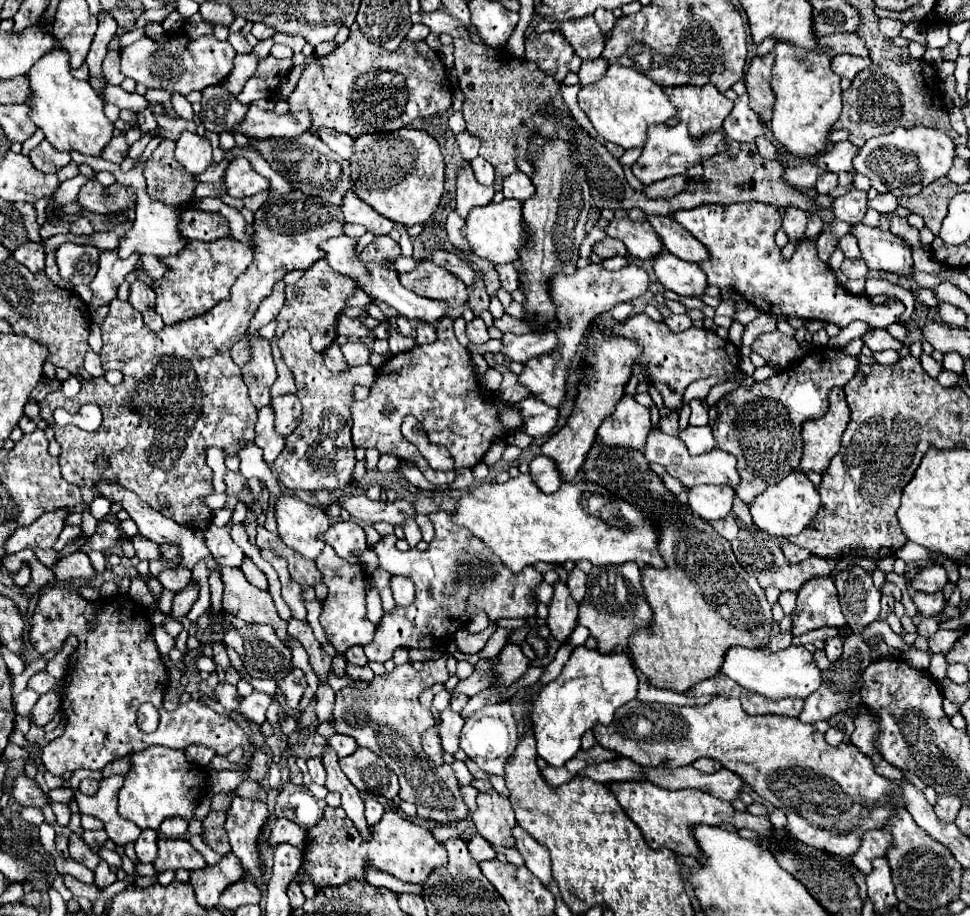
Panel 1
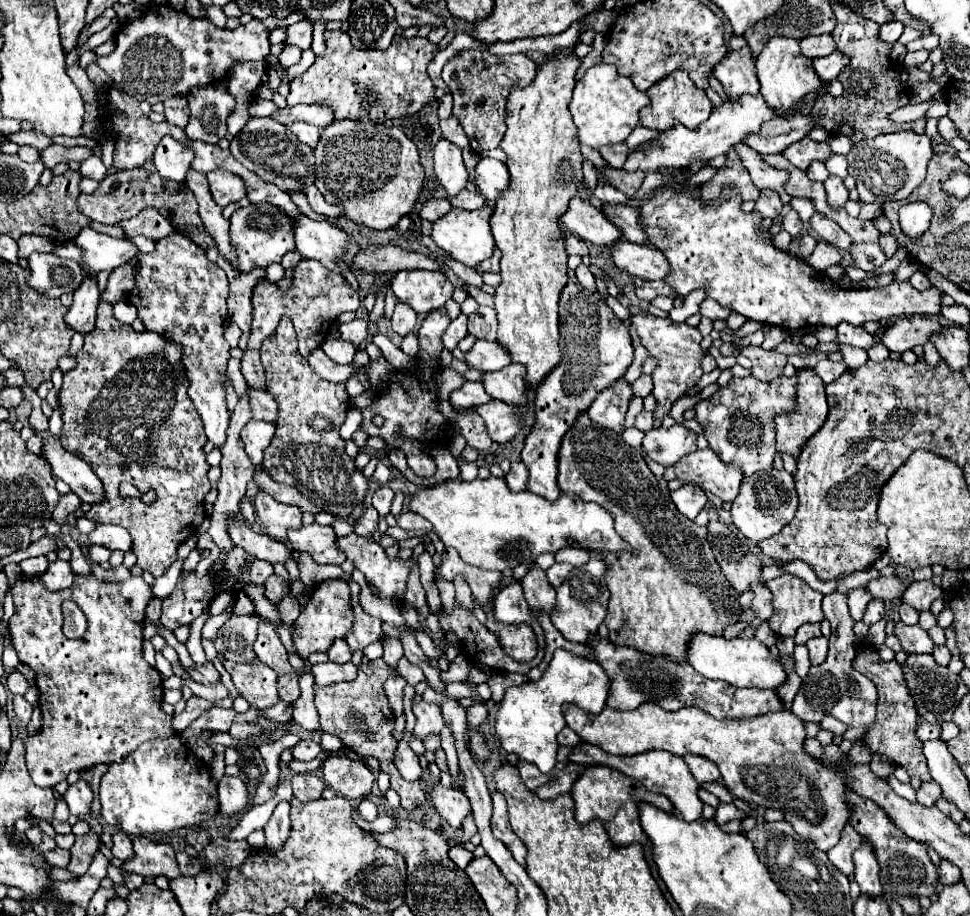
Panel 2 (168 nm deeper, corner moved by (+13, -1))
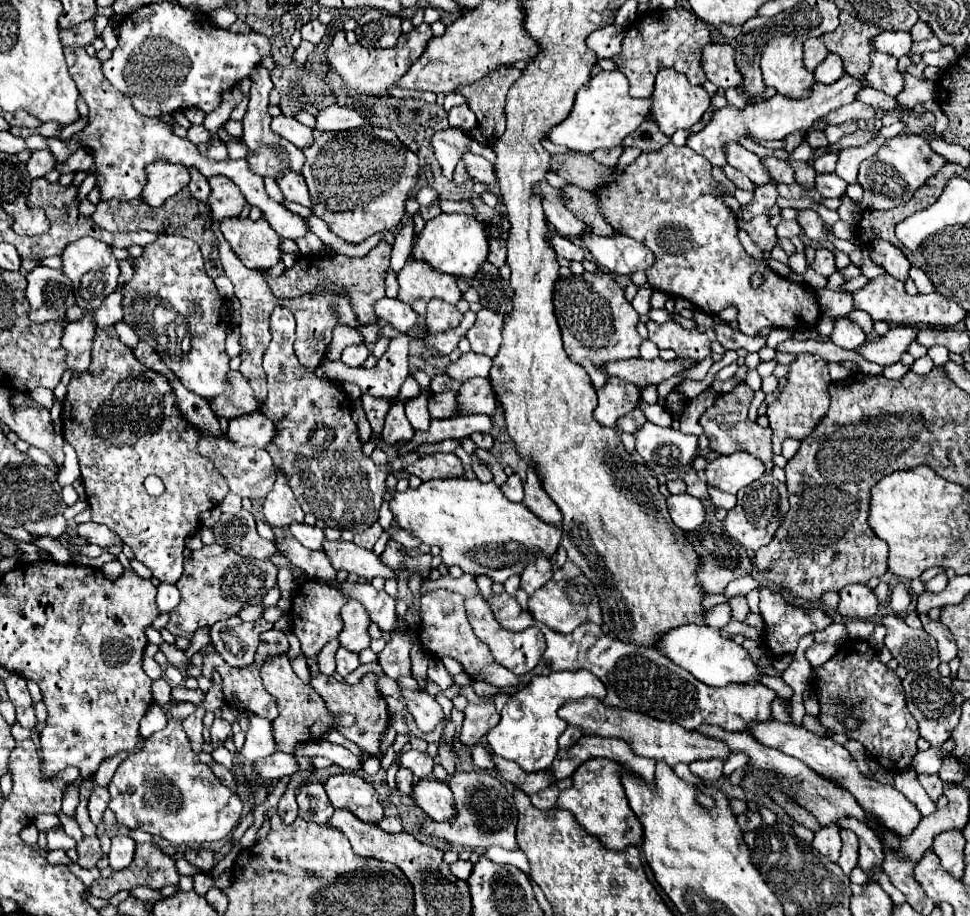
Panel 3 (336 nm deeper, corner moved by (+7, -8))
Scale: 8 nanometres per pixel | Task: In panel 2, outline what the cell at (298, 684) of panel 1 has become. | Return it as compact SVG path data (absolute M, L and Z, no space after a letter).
M223 662L225 670L231 674L233 684L239 688L241 696L257 706L259 710L265 710L279 702L279 690L277 690L277 672L273 672L269 666L257 662L257 664L235 664L235 662Z

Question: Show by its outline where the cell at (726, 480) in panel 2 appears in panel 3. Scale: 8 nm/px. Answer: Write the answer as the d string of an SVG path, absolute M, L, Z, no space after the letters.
M745 451L719 455L705 469L705 477L713 487L733 495L763 475L765 475L765 465L757 457Z

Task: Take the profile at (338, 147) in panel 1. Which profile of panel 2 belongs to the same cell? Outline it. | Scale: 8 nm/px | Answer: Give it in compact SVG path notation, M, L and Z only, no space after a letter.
M295 122L295 124L289 126L289 130L291 130L303 144L307 144L307 146L311 146L311 148L315 148L317 142L319 142L319 138L321 138L321 130L319 130L317 126L313 126L313 124Z

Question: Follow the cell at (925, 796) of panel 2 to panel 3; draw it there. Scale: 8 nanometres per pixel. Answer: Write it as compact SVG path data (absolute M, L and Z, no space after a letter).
M917 775L921 787L927 791L927 795L937 801L941 795L943 795L943 781L939 779L939 775Z

